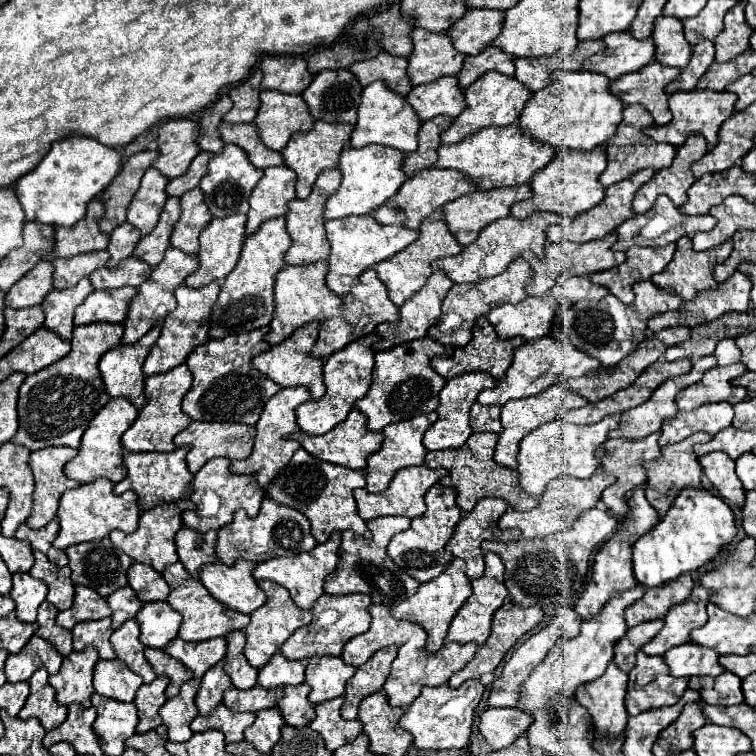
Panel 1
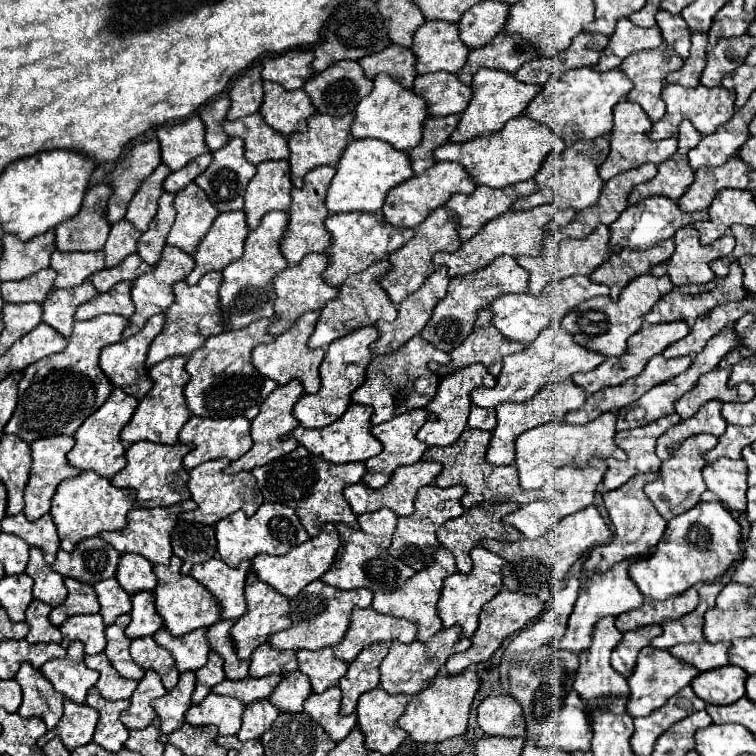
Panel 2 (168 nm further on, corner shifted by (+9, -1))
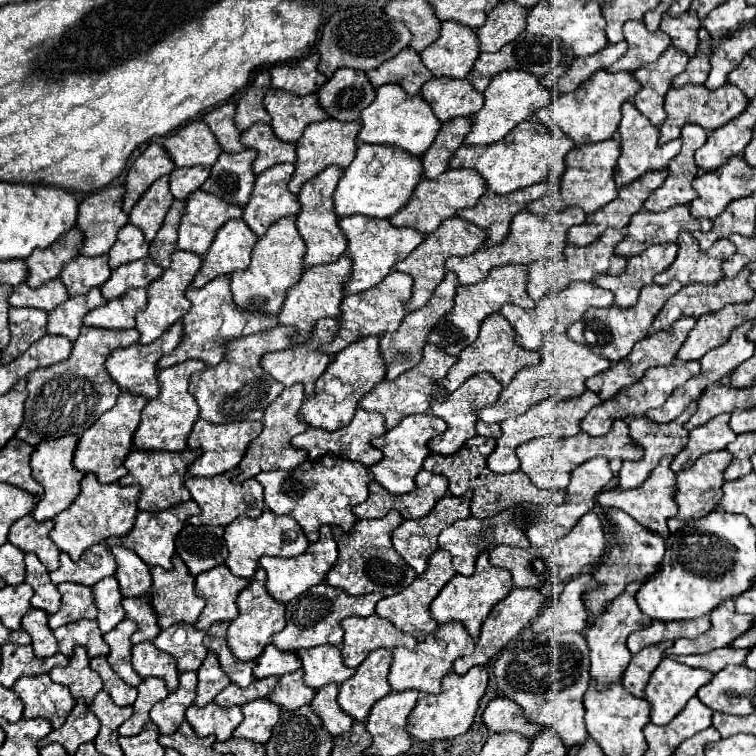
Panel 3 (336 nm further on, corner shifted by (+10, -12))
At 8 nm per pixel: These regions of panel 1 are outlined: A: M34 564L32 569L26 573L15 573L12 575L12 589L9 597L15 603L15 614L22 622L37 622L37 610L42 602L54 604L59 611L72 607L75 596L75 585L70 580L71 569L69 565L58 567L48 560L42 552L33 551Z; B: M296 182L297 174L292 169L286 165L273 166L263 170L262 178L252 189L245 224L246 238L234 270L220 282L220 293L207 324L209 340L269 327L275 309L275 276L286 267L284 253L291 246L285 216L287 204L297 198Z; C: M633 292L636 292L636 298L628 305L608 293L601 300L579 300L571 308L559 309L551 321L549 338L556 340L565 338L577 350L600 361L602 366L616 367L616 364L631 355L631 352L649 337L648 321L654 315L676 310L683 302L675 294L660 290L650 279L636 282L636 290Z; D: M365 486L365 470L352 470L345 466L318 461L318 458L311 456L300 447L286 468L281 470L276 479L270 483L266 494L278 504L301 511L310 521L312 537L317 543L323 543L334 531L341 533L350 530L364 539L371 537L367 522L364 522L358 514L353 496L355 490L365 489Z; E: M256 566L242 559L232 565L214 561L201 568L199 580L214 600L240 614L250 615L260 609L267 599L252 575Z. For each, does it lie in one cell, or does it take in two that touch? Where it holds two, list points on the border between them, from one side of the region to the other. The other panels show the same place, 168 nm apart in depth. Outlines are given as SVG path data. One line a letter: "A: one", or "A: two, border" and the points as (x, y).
A: two, border (28, 573), (37, 577), (46, 586), (45, 600)
B: two, border (284, 217), (278, 216), (268, 219), (256, 231), (246, 237)
C: one
D: one
E: one

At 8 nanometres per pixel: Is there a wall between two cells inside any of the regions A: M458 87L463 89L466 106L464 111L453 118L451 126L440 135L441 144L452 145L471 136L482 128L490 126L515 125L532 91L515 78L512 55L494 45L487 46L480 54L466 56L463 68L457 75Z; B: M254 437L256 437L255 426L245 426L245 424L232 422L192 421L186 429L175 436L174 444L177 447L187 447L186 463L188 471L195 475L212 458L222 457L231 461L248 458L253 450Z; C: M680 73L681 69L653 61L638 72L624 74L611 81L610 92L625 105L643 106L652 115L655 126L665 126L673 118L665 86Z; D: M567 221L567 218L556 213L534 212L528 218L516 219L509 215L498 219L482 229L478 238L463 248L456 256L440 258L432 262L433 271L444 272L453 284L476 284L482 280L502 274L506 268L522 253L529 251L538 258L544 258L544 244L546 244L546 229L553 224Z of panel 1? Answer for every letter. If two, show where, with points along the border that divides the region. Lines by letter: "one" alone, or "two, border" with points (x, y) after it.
A: two, border (514, 77), (499, 71), (490, 70), (463, 89)
B: one
C: one
D: one

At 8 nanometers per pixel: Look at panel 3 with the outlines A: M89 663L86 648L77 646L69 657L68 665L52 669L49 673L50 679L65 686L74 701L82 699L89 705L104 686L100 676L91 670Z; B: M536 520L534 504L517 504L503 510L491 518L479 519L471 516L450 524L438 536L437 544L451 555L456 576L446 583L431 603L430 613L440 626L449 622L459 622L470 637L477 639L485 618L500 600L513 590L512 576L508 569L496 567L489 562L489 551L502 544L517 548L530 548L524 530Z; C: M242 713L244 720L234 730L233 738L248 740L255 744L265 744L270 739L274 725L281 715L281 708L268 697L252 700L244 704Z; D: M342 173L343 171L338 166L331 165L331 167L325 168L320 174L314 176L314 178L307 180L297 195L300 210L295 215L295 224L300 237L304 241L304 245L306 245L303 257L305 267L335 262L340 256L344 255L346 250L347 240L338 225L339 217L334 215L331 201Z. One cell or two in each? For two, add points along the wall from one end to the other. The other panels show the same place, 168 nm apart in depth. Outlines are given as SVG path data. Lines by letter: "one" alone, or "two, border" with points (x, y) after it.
A: one
B: two, border (488, 551), (484, 550), (476, 557), (473, 571), (469, 575), (464, 576), (457, 573)
C: one
D: one

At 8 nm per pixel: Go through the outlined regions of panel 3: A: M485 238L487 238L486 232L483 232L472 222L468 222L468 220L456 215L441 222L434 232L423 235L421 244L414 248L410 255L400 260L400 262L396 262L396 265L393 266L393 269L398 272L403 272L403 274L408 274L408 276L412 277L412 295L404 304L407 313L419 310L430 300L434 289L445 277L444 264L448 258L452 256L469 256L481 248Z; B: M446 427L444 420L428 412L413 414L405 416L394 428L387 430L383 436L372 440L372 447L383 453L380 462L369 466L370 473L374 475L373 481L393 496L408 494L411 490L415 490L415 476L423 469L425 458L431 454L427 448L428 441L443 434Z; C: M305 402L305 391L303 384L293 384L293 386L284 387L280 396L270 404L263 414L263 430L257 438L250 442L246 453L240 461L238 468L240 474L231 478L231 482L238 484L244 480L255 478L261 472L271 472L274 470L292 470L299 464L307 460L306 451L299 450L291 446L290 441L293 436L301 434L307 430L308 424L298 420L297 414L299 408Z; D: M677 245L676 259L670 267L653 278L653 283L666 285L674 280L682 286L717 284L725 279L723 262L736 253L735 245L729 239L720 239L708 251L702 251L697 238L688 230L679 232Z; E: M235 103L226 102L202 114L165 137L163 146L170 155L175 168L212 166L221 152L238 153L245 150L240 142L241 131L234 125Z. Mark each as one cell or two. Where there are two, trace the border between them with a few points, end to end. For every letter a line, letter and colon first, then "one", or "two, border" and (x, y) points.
A: one
B: one
C: one
D: one
E: two, border (202, 117), (212, 134), (222, 151)

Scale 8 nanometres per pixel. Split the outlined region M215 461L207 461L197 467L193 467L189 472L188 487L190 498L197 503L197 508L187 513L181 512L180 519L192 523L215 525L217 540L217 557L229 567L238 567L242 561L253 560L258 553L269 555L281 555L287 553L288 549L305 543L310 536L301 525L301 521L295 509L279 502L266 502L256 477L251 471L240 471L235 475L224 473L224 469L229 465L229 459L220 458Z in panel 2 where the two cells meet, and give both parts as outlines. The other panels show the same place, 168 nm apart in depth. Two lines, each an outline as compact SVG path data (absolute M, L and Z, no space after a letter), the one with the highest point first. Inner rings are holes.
M226 458L214 460L202 463L188 471L190 498L197 503L198 507L187 513L181 512L180 519L192 523L215 525L224 517L240 510L243 510L245 515L253 516L265 501L257 485L256 477L251 471L240 471L235 475L226 474L224 469L227 468L230 460Z
M263 502L253 516L245 515L243 510L224 517L215 524L217 557L229 567L238 567L242 561L253 560L258 553L281 555L288 549L305 543L310 536L301 525L295 509L279 502Z

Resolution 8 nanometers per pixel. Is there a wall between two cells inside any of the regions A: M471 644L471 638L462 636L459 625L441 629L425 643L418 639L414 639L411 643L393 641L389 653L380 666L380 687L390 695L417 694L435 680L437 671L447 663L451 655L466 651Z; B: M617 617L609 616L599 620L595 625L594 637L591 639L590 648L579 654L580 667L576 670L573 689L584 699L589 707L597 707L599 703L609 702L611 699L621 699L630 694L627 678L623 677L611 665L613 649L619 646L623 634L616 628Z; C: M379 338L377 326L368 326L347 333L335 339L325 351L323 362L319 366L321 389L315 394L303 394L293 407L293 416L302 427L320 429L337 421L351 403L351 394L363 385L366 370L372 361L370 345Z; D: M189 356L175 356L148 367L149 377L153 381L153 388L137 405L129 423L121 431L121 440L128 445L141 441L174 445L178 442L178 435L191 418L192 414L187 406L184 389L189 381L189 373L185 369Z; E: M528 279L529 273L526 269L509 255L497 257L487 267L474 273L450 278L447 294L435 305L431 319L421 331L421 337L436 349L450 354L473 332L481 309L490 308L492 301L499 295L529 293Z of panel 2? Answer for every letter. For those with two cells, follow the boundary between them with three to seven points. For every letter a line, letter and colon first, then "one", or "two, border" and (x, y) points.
A: one
B: one
C: one
D: one
E: one

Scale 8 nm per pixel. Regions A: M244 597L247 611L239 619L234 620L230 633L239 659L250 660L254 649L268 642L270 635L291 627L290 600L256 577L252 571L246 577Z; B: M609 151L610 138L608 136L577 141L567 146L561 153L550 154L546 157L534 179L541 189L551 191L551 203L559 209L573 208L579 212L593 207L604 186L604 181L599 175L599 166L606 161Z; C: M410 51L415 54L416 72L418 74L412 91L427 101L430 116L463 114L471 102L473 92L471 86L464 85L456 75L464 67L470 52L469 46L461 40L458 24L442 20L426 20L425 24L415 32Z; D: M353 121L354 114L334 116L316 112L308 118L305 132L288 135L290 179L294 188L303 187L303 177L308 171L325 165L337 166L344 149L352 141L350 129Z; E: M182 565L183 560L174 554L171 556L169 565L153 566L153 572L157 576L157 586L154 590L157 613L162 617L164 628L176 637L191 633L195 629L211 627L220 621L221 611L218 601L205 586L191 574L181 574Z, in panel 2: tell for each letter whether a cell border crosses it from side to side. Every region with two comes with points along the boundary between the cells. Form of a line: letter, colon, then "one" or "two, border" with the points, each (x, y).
A: one
B: one
C: two, border (455, 74), (445, 70), (438, 70), (418, 75)
D: one
E: one

